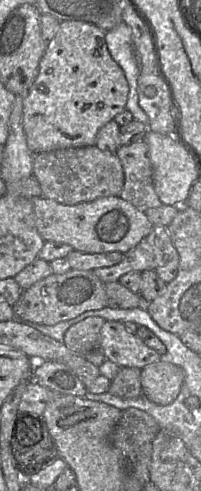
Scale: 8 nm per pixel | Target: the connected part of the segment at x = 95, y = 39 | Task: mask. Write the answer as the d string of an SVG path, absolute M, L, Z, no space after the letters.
M64 20L59 22L59 27L52 40L52 44L48 49L46 49L40 60L38 74L28 93L23 96L22 126L27 146L33 154L48 152L55 149L80 148L95 145L96 135L100 128L107 124L109 121L113 120L115 116L126 109L126 103L129 95L129 85L124 71L114 61L108 50L105 41L105 34L106 31L97 27L94 24L90 24L87 22L77 20Z

